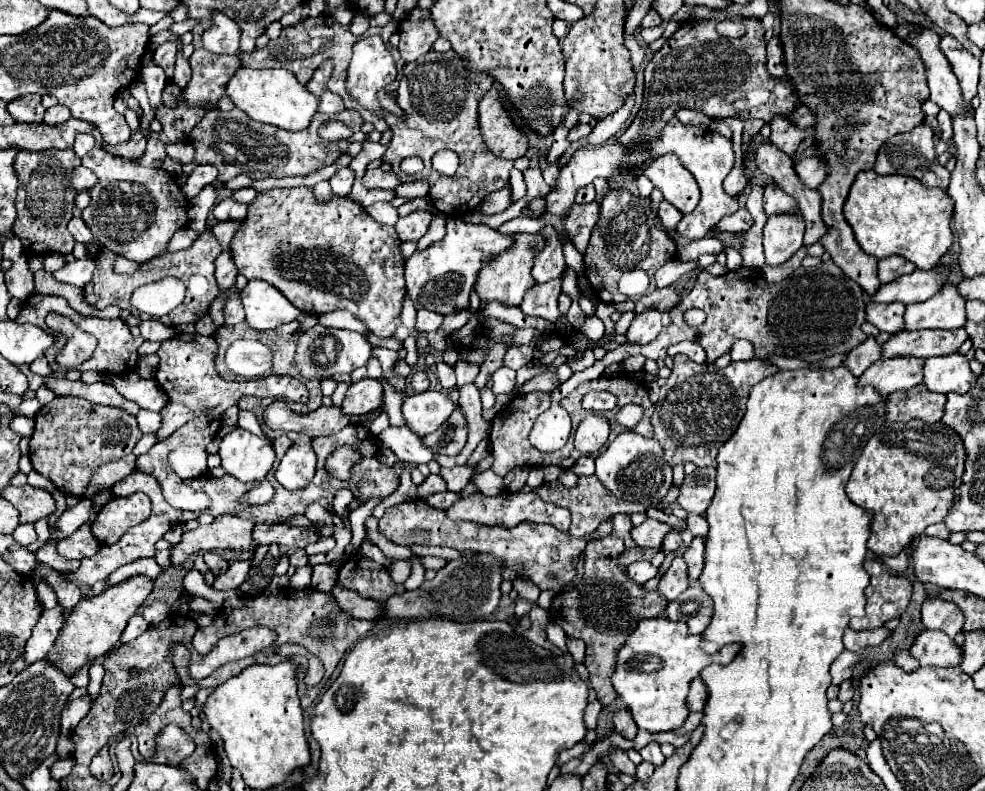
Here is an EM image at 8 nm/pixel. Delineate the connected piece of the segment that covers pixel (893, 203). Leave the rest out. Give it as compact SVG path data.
M874 169L860 171L856 181L850 187L848 199L844 203L844 217L854 229L858 245L876 259L884 259L888 255L900 255L912 263L916 263L918 269L932 269L940 257L950 249L952 245L952 231L950 231L950 219L954 211L952 199L942 189L928 191L926 185L918 183L918 179L902 177L902 175L878 175Z

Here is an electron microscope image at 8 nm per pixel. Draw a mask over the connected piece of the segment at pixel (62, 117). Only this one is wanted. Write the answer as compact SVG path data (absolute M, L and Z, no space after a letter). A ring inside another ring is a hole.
M54 105L50 109L46 109L46 117L44 117L44 123L46 125L58 125L58 123L64 123L70 119L70 111L68 107L64 105Z

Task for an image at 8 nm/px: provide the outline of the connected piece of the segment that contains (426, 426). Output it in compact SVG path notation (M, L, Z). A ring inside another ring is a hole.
M428 389L420 395L408 395L402 405L402 415L410 431L424 437L436 431L456 409L456 405L440 391Z

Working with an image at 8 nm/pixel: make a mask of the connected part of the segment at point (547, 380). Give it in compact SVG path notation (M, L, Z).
M554 371L548 373L540 373L536 377L532 377L530 381L526 381L524 385L520 385L518 389L512 391L512 397L516 395L526 395L526 393L534 393L534 391L554 391L558 387L558 377Z

